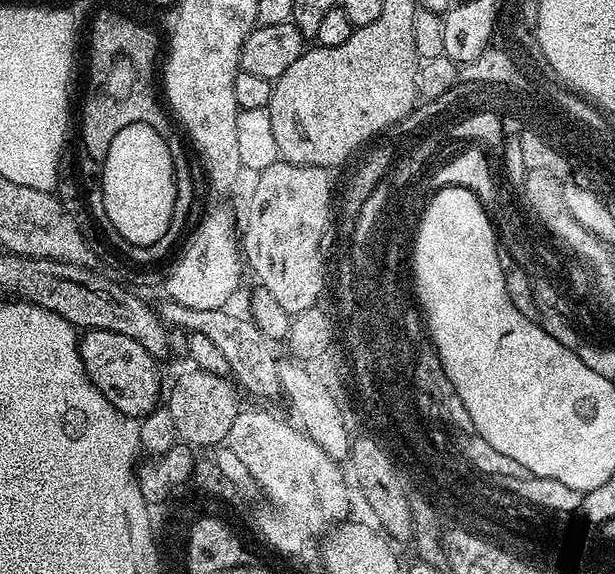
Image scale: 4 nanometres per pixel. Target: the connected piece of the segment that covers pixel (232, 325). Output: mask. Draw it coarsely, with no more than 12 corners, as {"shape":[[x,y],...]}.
{"shape":[[165,298],[165,327],[203,333],[232,377],[259,398],[279,396],[280,365],[250,317]]}

